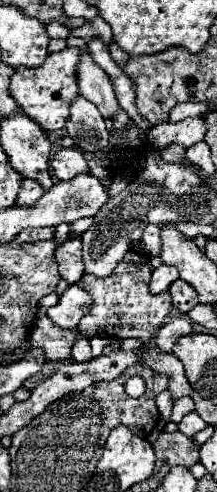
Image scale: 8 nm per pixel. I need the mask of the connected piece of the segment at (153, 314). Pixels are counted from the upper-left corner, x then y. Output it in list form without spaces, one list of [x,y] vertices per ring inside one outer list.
[[[128,250],[122,262],[114,268],[114,272],[106,278],[94,278],[92,274],[84,274],[80,284],[92,294],[94,304],[88,308],[78,328],[88,336],[108,336],[108,338],[136,338],[140,342],[152,342],[156,332],[166,324],[168,312],[172,310],[172,298],[168,292],[152,296],[148,292],[150,282],[150,258],[144,252]]]

